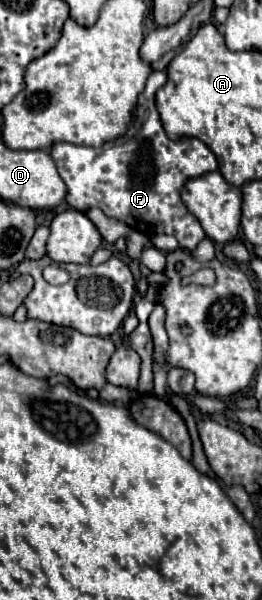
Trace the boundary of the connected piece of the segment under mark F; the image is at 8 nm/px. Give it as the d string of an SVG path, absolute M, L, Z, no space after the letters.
M153 71L139 95L133 127L119 139L101 147L81 147L71 143L57 143L51 147L51 157L61 179L67 185L67 203L79 211L99 207L105 215L123 221L131 229L153 237L159 233L173 235L183 249L195 249L205 231L201 223L187 211L181 200L185 181L217 169L213 151L195 137L171 141L161 125L155 93L167 83L165 71Z

